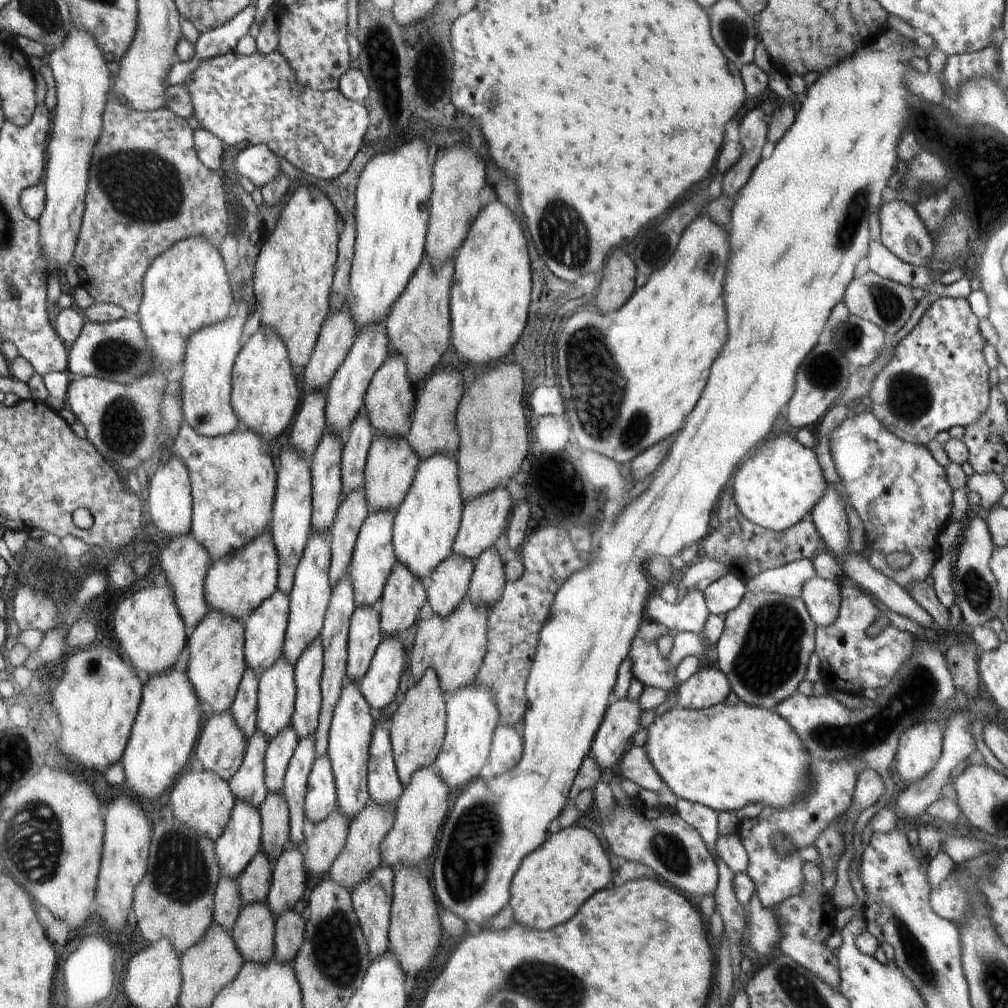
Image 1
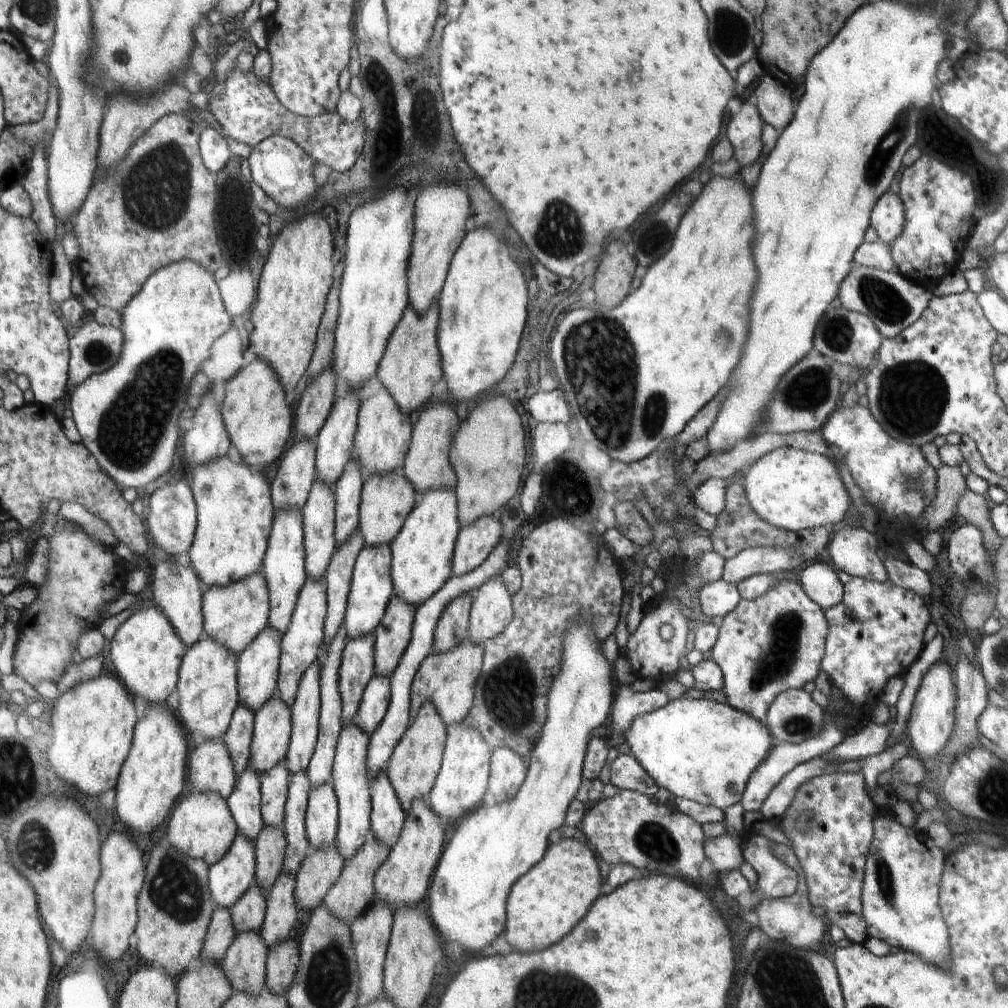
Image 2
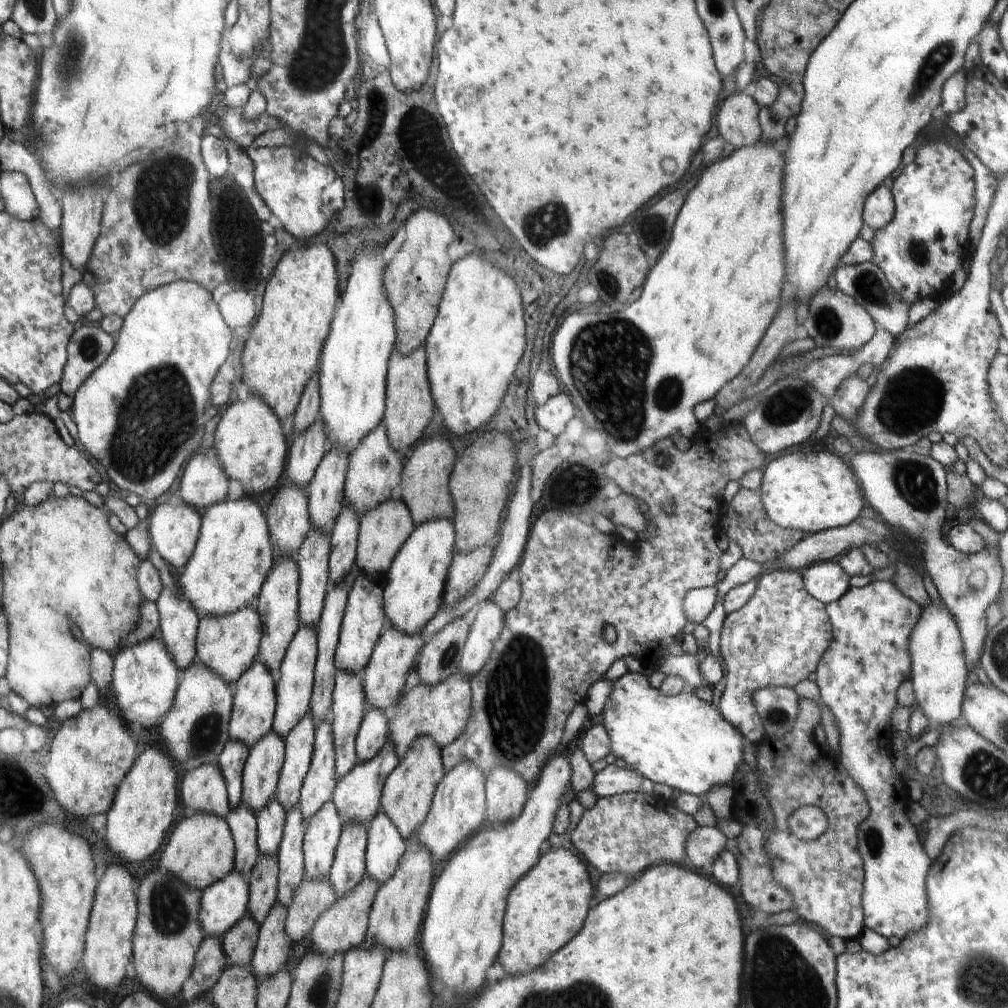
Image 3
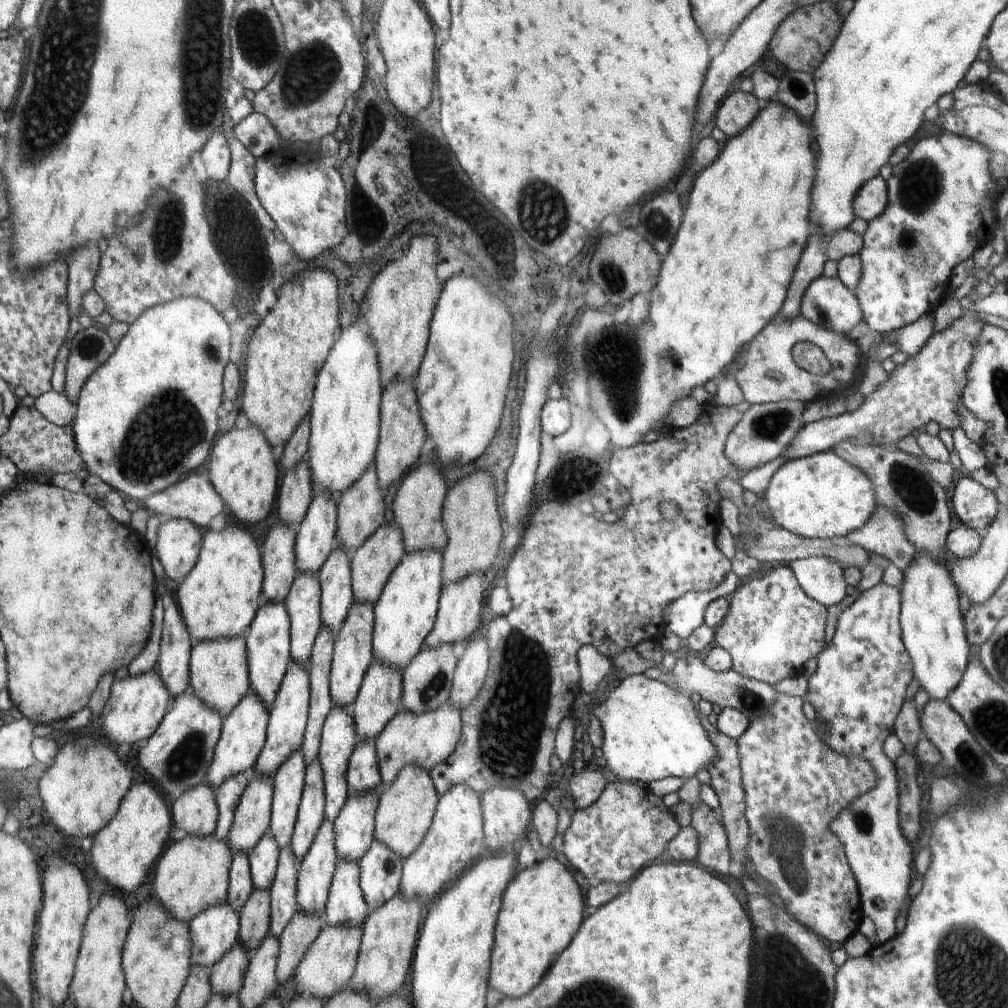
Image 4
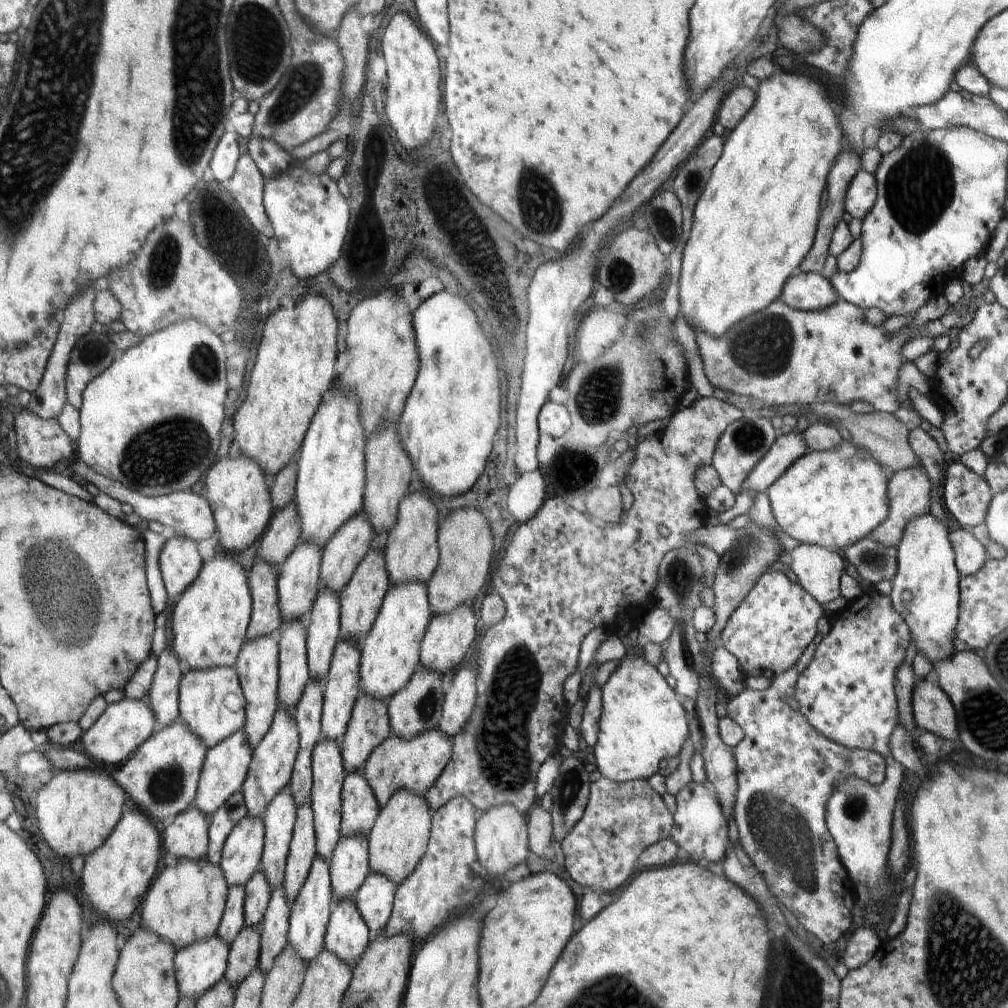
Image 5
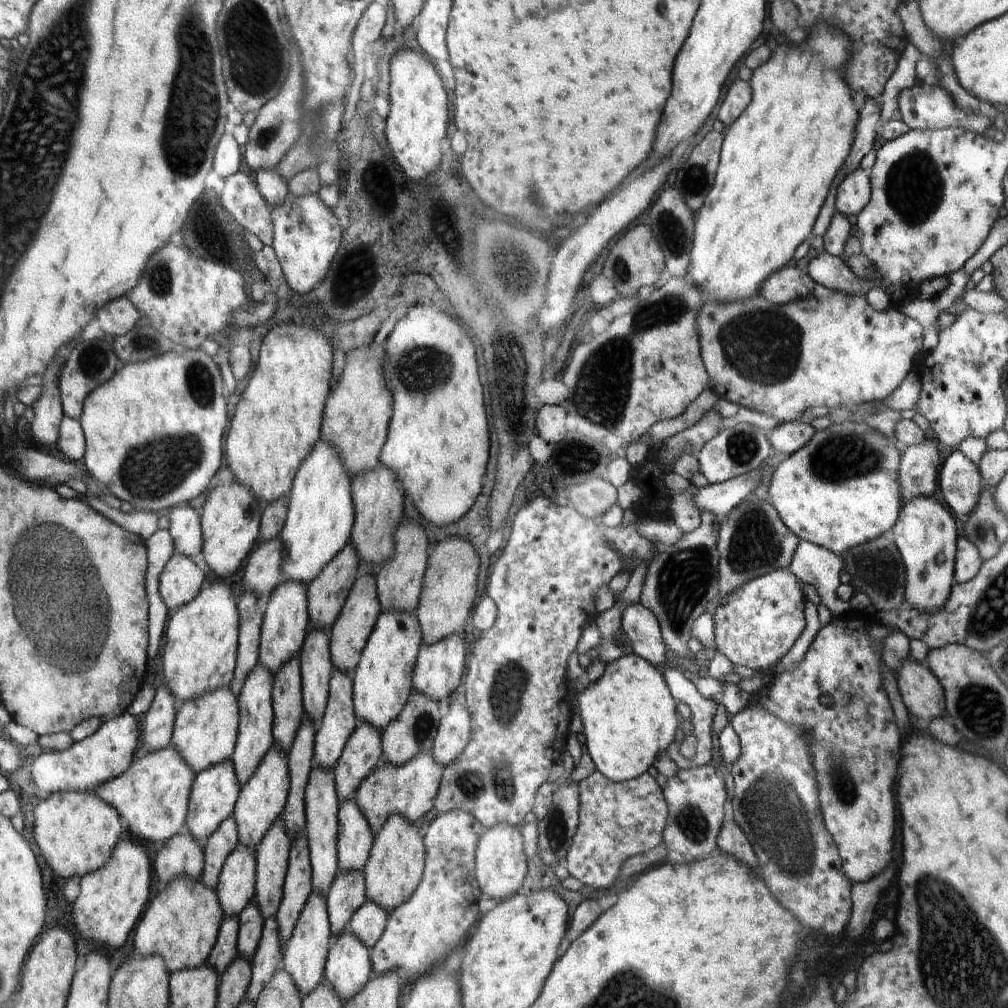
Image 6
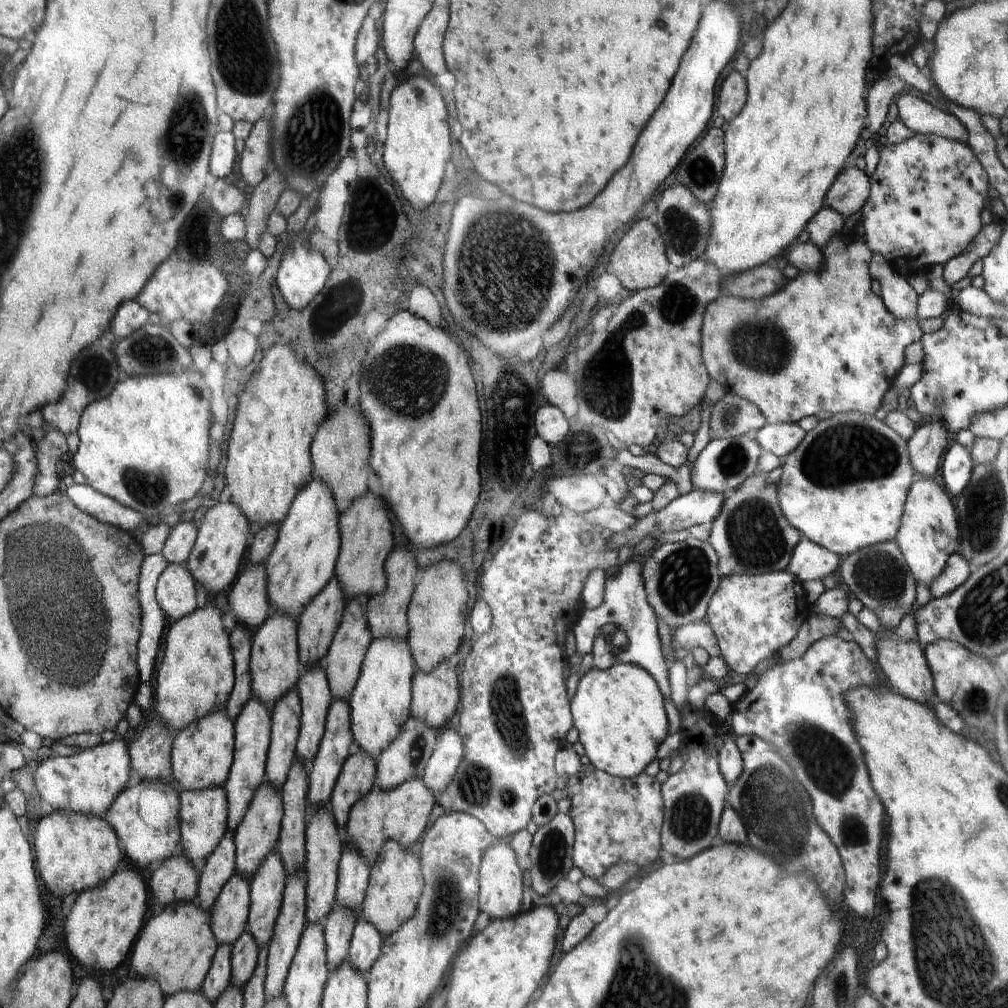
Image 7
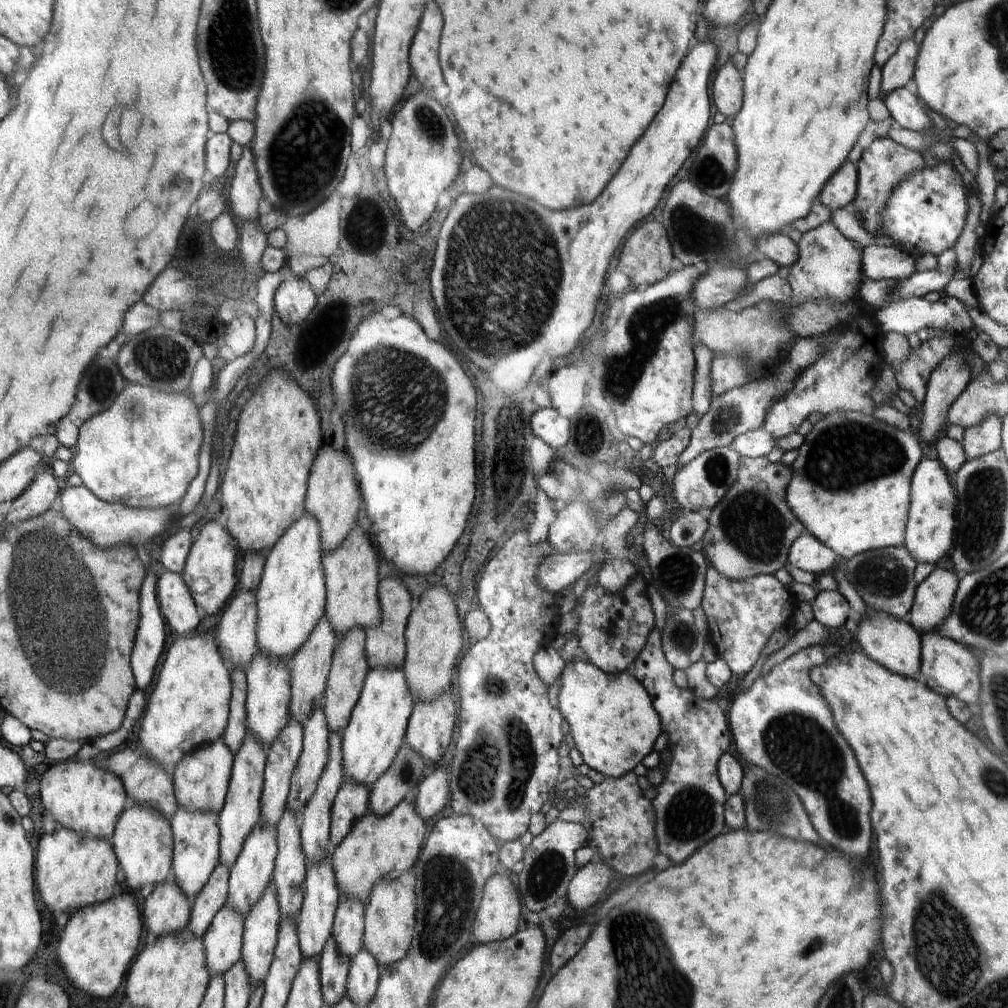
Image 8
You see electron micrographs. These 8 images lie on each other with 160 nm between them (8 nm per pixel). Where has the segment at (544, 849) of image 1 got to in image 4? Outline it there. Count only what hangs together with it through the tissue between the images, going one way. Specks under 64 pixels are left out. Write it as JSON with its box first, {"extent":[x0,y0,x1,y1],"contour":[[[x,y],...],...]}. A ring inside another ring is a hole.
{"extent":[488,859,585,999],"contour":[[[544,859],[533,868],[522,869],[519,874],[515,874],[502,895],[497,916],[488,978],[490,988],[504,994],[506,999],[519,999],[540,984],[546,971],[555,963],[555,958],[572,942],[578,932],[584,920],[585,903],[573,872],[570,874],[568,868],[559,860]]]}

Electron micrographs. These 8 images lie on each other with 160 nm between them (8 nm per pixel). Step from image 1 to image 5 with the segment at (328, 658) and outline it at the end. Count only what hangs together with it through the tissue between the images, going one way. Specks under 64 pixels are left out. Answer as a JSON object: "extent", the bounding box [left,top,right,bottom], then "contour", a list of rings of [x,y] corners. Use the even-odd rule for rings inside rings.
{"extent":[283,799,317,906],"contour":[[[309,799],[308,802],[298,806],[296,812],[283,880],[285,897],[290,906],[296,900],[301,886],[308,878],[312,863],[317,857],[313,812]]]}

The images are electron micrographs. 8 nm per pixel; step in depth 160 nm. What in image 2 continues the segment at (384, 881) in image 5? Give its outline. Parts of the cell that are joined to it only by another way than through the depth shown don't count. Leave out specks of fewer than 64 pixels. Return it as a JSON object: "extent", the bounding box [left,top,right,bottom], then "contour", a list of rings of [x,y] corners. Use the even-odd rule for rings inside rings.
{"extent":[369,772,405,852],"contour":[[[385,772],[370,780],[369,791],[372,809],[370,836],[383,843],[390,852],[404,826],[405,812]]]}

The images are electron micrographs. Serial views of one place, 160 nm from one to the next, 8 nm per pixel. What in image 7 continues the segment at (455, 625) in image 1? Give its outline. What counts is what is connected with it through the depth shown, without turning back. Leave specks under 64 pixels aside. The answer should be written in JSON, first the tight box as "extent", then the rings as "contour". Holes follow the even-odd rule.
{"extent":[345,779,432,868],"contour":[[[410,779],[390,791],[372,788],[371,792],[356,802],[351,810],[350,820],[345,826],[345,842],[357,849],[366,864],[372,868],[386,842],[396,841],[404,850],[412,848],[412,844],[417,844],[418,838],[424,834],[428,826],[432,808],[432,790],[422,779]]]}

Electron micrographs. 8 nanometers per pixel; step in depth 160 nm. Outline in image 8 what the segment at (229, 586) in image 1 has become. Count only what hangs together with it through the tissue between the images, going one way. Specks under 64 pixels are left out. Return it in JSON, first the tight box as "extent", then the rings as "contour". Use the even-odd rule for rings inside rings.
{"extent":[172,738,235,814],"contour":[[[218,738],[215,742],[208,742],[199,749],[192,750],[184,756],[172,771],[174,784],[174,796],[179,808],[194,810],[195,812],[212,812],[219,814],[226,805],[227,793],[230,789],[232,770],[234,770],[235,755],[224,742],[224,738]]]}

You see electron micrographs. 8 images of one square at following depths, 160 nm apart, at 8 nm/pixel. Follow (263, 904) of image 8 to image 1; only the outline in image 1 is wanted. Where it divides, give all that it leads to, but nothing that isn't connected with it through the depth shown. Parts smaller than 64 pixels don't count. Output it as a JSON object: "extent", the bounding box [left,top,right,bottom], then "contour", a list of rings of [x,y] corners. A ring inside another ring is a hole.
{"extent":[292,637,324,739],"contour":[[[317,637],[295,664],[298,698],[292,718],[298,739],[315,734],[321,710],[321,681],[324,673],[324,648]]]}

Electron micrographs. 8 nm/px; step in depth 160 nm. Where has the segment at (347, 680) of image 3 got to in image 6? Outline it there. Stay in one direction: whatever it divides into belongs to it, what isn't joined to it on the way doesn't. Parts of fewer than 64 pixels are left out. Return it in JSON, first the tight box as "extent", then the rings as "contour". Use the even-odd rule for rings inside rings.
{"extent":[304,766,339,896],"contour":[[[314,766],[305,788],[304,836],[308,841],[313,892],[324,896],[335,881],[336,872],[339,872],[339,862],[336,862],[336,838],[339,838],[338,801],[334,770],[325,771]]]}

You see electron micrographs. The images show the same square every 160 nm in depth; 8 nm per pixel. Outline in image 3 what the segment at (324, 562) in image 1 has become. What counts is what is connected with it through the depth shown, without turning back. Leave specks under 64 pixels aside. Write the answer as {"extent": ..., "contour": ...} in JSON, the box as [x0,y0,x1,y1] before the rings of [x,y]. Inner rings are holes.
{"extent":[272,627,318,739],"contour":[[[299,627],[294,640],[290,644],[283,658],[282,668],[279,670],[278,680],[276,680],[276,696],[278,705],[275,709],[274,726],[272,730],[281,739],[303,721],[303,718],[309,713],[311,703],[311,694],[313,693],[313,684],[315,679],[315,662],[317,657],[318,638],[316,630],[311,627]]]}

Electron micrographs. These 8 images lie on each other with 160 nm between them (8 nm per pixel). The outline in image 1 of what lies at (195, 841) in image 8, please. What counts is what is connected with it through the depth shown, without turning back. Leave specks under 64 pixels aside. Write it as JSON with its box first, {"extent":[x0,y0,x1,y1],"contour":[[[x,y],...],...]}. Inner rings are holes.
{"extent":[243,589,291,674],"contour":[[[277,589],[276,593],[272,594],[272,597],[268,598],[268,601],[265,601],[243,624],[247,630],[247,668],[256,670],[256,674],[262,674],[264,670],[268,670],[270,666],[275,666],[276,662],[283,658],[283,646],[287,642],[287,624],[290,621],[290,610],[291,599],[288,594]]]}

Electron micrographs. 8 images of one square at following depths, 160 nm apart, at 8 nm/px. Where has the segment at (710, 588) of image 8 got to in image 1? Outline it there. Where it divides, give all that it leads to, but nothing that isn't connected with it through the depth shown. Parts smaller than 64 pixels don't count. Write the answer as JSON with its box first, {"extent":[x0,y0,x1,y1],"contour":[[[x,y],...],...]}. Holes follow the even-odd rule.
{"extent":[715,592,817,709],"contour":[[[749,592],[740,605],[725,615],[724,632],[715,647],[716,667],[730,682],[731,692],[745,704],[770,709],[797,691],[805,679],[810,655],[814,653],[814,636],[817,626],[812,622],[801,598],[788,598],[776,593]]]}

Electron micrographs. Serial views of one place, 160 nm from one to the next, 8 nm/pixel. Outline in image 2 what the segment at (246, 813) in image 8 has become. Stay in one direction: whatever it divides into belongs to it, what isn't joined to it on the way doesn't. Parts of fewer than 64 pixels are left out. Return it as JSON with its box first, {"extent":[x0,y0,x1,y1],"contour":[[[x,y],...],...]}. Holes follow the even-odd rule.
{"extent":[263,509,308,638],"contour":[[[285,509],[277,513],[274,525],[272,525],[272,534],[263,570],[263,577],[266,579],[268,590],[270,590],[271,612],[268,625],[275,627],[282,638],[288,630],[288,625],[291,624],[291,616],[298,605],[299,594],[302,592],[303,586],[307,584],[308,579],[301,518],[302,514],[297,509],[294,511]]]}

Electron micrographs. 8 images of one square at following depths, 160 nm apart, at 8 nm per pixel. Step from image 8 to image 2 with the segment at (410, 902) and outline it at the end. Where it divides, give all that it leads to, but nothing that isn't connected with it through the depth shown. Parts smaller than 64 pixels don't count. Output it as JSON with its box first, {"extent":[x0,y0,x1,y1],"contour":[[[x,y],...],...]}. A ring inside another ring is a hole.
{"extent":[385,703,447,814],"contour":[[[424,703],[413,723],[406,729],[400,742],[396,745],[390,757],[385,773],[396,793],[405,814],[415,804],[416,799],[427,800],[431,790],[438,780],[439,770],[442,768],[445,738],[447,737],[446,725],[442,716],[438,714],[434,703]]]}

